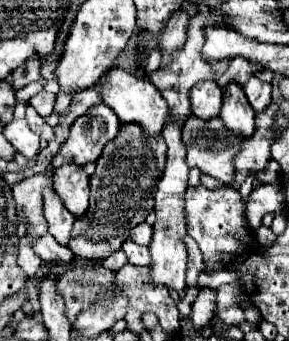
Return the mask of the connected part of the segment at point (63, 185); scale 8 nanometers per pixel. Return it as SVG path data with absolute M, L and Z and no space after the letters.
M69 163L55 171L55 191L67 211L71 211L75 217L83 217L89 205L89 177L87 173Z

